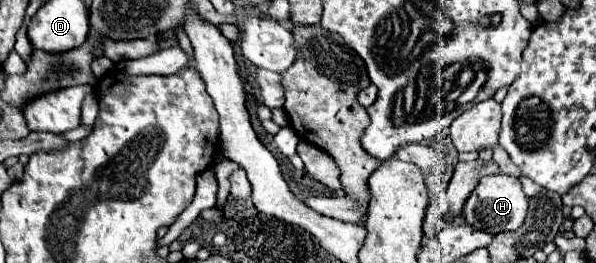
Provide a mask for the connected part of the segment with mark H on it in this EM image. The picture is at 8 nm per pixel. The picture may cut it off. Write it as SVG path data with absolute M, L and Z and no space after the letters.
M487 175L479 181L477 189L471 193L469 201L465 203L463 209L463 217L469 225L473 225L475 229L481 229L485 233L497 235L503 231L515 231L523 225L525 215L527 215L527 207L529 207L529 199L521 189L521 183L517 177L511 175Z

